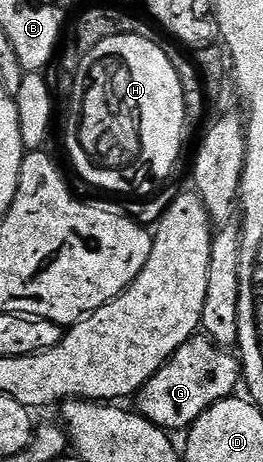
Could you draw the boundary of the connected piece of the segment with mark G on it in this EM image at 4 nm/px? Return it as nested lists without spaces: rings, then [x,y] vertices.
[[[195,337],[180,345],[180,349],[176,349],[171,359],[138,392],[137,414],[144,416],[148,422],[161,427],[167,433],[185,432],[207,409],[222,399],[231,398],[237,392],[234,390],[240,387],[240,363],[235,356],[233,359],[230,355],[233,354],[229,350],[217,347],[213,341],[205,337]]]

